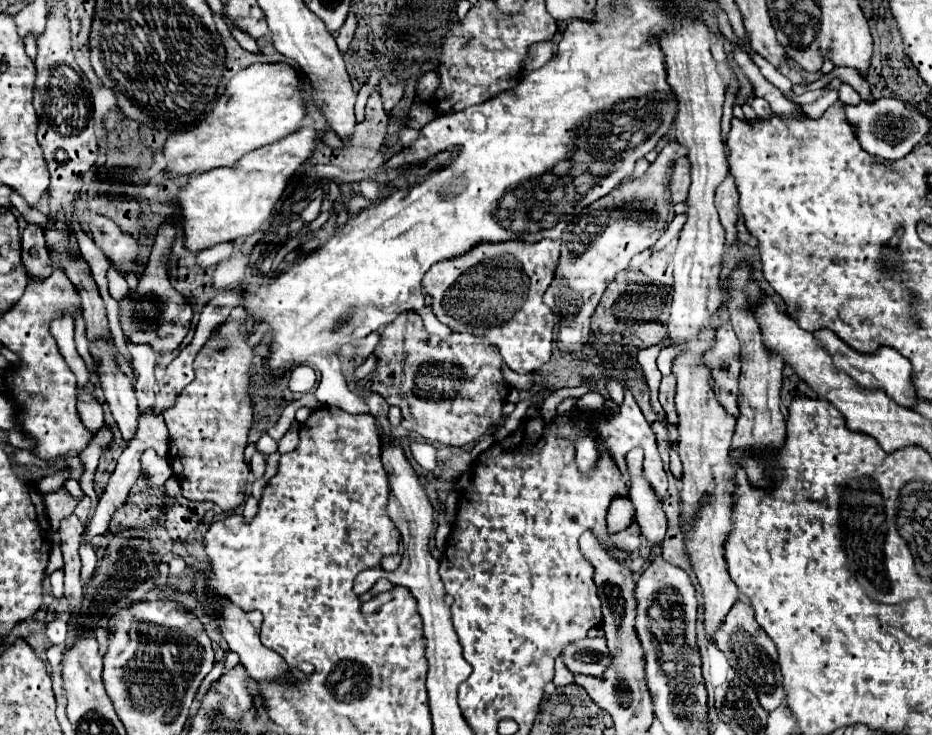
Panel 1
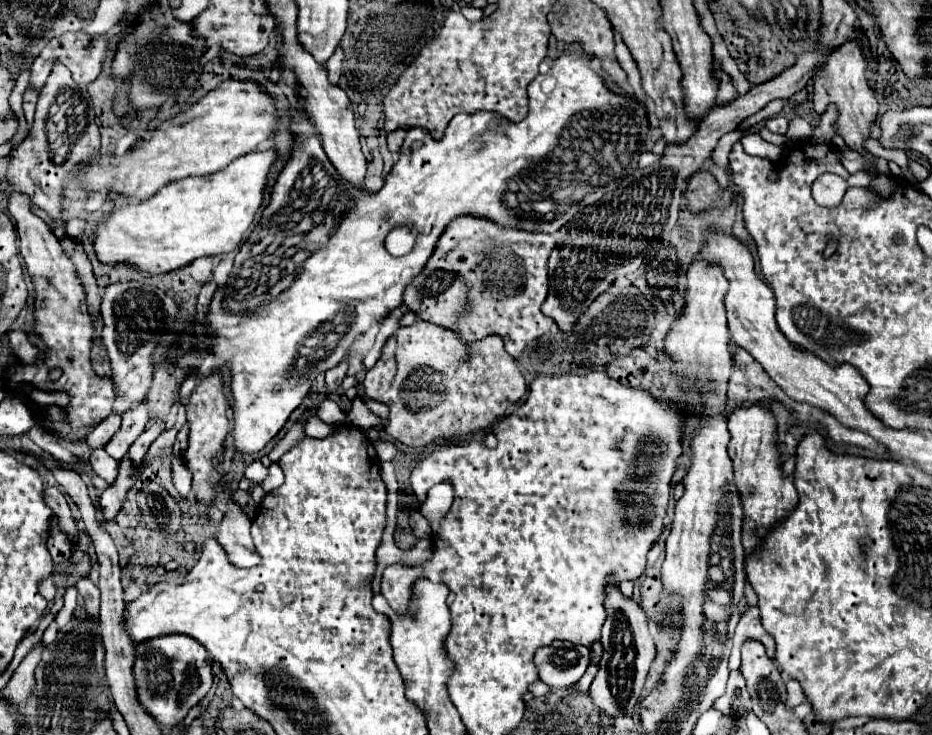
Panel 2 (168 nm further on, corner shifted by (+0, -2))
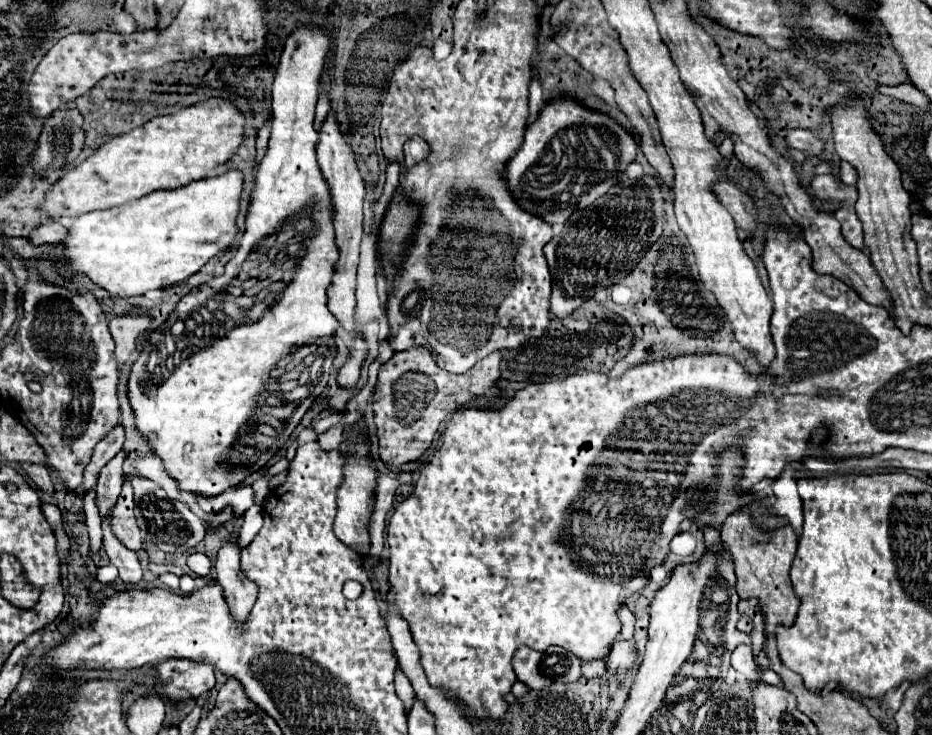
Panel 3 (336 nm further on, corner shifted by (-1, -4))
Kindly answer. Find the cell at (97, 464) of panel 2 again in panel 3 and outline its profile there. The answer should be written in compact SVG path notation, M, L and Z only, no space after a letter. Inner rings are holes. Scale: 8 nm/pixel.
M111 517L105 521L103 525L103 547L109 555L109 561L119 569L119 577L125 583L139 583L143 579L143 569L141 563L137 559L137 555L129 549L125 549L125 545L119 545L111 533Z

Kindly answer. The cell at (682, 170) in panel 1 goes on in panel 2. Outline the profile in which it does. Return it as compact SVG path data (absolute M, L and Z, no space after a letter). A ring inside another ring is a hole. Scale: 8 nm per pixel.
M698 171L690 177L688 187L684 191L684 197L688 201L688 207L692 213L698 213L708 207L722 207L732 199L732 191L722 191L708 171Z

